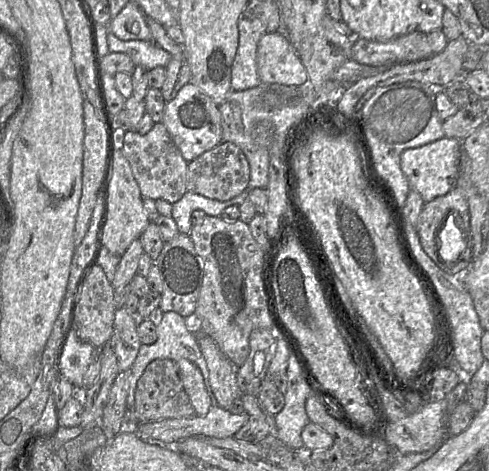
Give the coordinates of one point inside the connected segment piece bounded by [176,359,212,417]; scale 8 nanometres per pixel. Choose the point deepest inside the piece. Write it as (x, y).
(190, 375)

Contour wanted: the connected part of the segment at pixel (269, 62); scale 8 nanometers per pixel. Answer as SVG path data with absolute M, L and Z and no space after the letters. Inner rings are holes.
M282 31L265 33L259 40L257 69L262 84L302 85L308 80L300 57Z

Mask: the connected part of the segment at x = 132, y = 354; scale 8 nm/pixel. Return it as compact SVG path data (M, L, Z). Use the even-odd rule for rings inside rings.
M119 308L114 316L114 332L109 340L118 359L120 372L130 370L141 346L138 336L137 315L132 315L125 308Z

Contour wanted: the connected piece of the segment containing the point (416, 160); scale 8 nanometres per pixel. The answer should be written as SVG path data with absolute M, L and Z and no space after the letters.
M442 137L423 146L409 148L402 152L400 158L402 172L409 182L410 189L416 190L425 203L456 188L461 149L462 140Z

